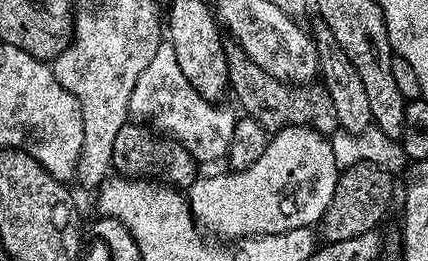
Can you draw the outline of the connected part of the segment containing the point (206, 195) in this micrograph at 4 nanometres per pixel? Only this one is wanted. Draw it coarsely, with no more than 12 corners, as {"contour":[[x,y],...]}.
{"contour":[[308,125],[253,167],[196,176],[204,230],[238,239],[318,226],[341,172]]}

